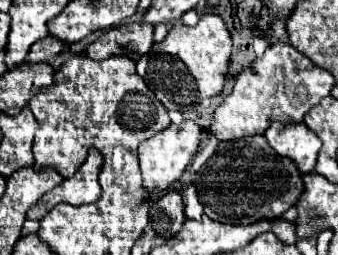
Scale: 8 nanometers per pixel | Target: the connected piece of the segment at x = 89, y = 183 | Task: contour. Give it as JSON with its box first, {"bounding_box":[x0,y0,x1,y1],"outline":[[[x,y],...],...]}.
{"bounding_box":[27,148,103,220],"outline":[[[91,148],[87,160],[79,166],[79,170],[71,178],[61,182],[57,188],[53,188],[53,192],[47,192],[45,196],[41,196],[41,200],[33,208],[29,208],[27,218],[43,220],[43,216],[61,202],[67,202],[73,206],[95,202],[101,196],[101,186],[97,182],[101,164],[103,164],[103,158],[99,150]]]}

